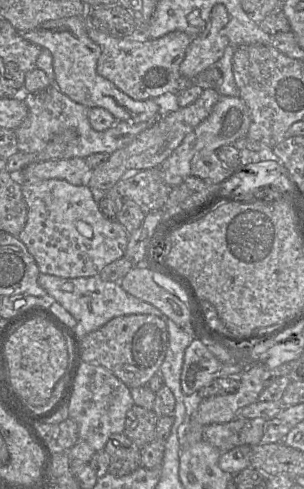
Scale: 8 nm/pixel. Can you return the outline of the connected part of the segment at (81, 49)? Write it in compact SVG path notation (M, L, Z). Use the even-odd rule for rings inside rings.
M72 16L49 20L32 30L21 32L21 35L51 52L55 73L54 84L75 102L88 108L105 108L118 121L139 123L157 120L159 117L162 107L154 99L134 100L97 73L101 48L88 36L85 17Z

